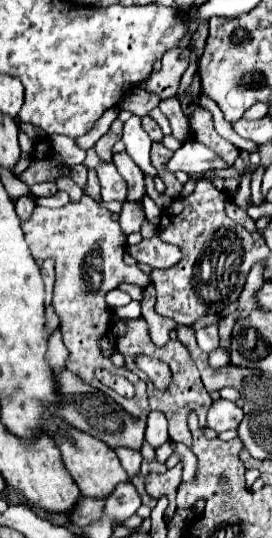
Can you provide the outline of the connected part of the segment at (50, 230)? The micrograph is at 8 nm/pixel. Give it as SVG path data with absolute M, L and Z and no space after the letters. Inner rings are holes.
M83 196L79 202L69 202L67 206L57 208L57 210L35 206L31 216L25 222L21 222L21 228L35 260L47 260L47 258L55 260L55 288L53 288L51 306L61 320L59 328L63 334L63 344L71 352L65 368L79 374L93 388L101 388L103 392L111 394L117 404L121 404L125 410L133 412L135 416L149 412L145 382L139 380L135 372L127 372L123 368L113 366L109 358L101 356L101 348L97 344L99 336L109 330L111 314L113 314L105 306L103 296L109 290L117 288L119 282L136 284L141 288L149 286L147 274L137 265L129 266L123 262L127 236L123 234L119 222L111 220L107 208L99 206L93 198ZM97 368L109 370L111 374L125 376L135 386L135 396L123 398L113 388L107 388L105 384L95 380Z

